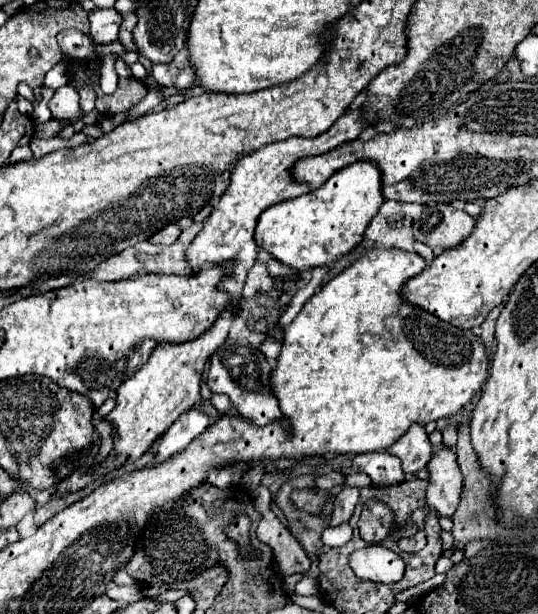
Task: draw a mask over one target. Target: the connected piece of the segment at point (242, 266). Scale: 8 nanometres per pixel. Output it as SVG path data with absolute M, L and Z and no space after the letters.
M360 107L348 109L344 115L340 115L340 119L326 133L322 133L318 137L286 139L280 143L266 145L266 147L258 149L256 153L238 159L238 163L234 165L228 189L220 195L210 217L204 221L204 229L196 235L196 239L192 241L192 245L186 251L186 259L192 267L192 271L200 271L204 267L218 265L226 259L234 259L236 265L228 273L228 277L220 283L220 289L228 291L232 295L232 301L236 303L238 297L242 295L246 275L258 257L258 245L254 241L254 229L256 229L260 213L274 203L280 203L280 201L286 201L286 199L292 199L292 197L298 197L298 195L310 191L310 185L294 181L294 177L292 177L294 165L300 159L316 157L316 155L322 155L322 153L326 153L326 151L330 151L330 149L334 149L346 141L354 141L366 127L370 127L370 121L364 119L364 111Z

